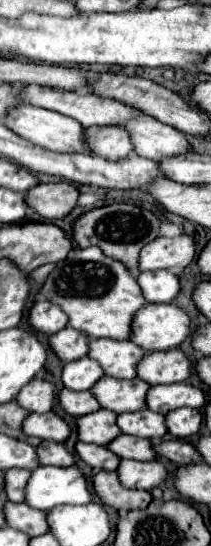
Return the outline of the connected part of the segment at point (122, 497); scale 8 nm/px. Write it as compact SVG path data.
M97 472L93 476L93 486L101 502L117 510L145 510L153 500L147 490L129 490L121 486L117 472Z

